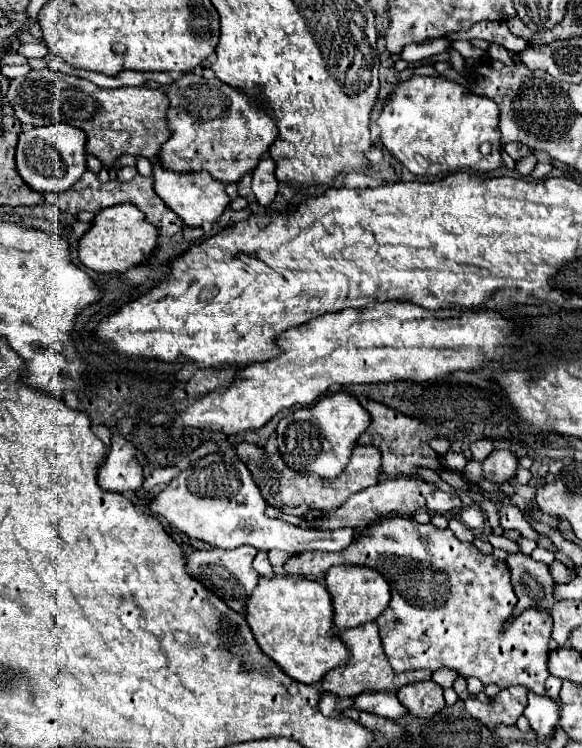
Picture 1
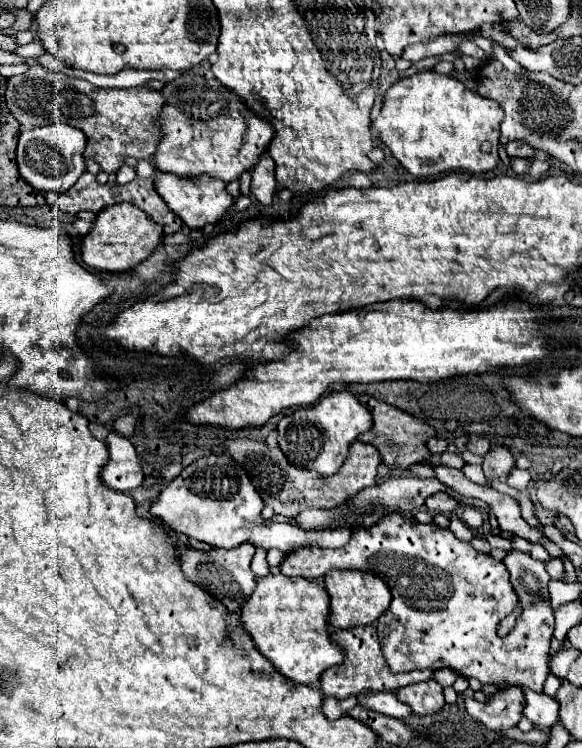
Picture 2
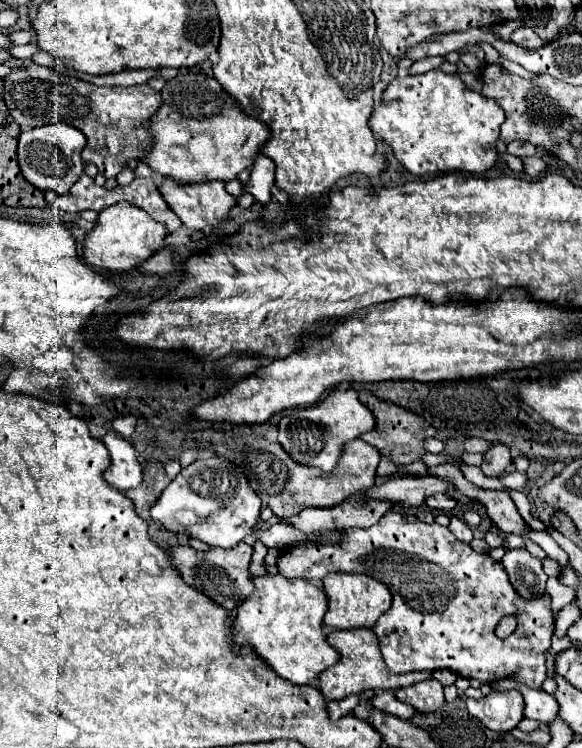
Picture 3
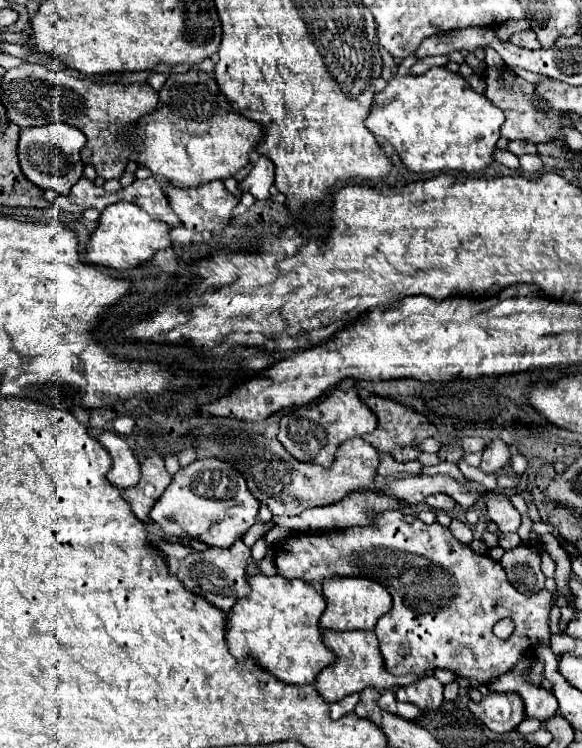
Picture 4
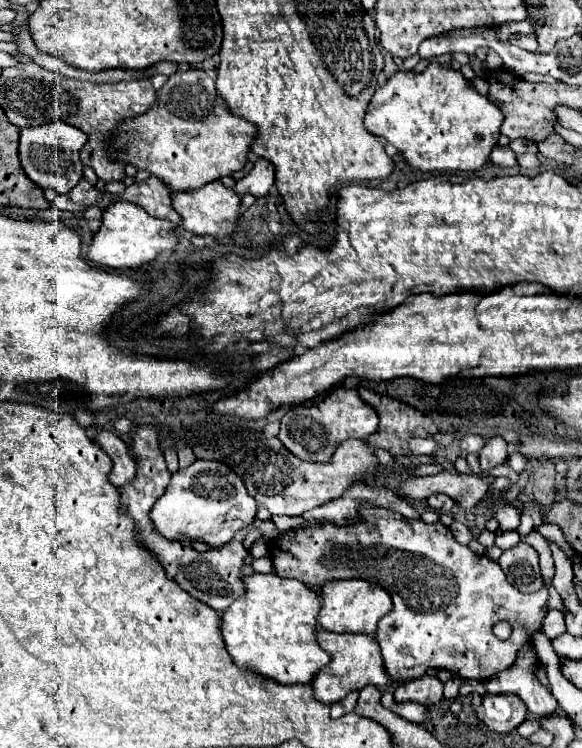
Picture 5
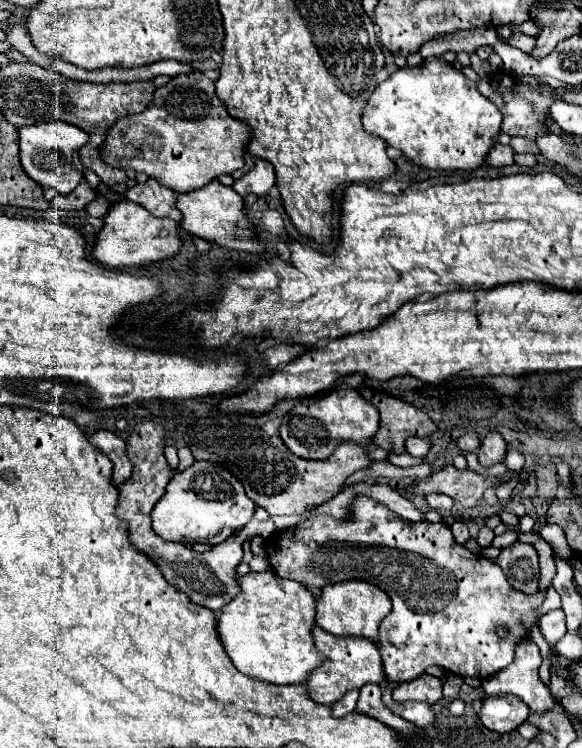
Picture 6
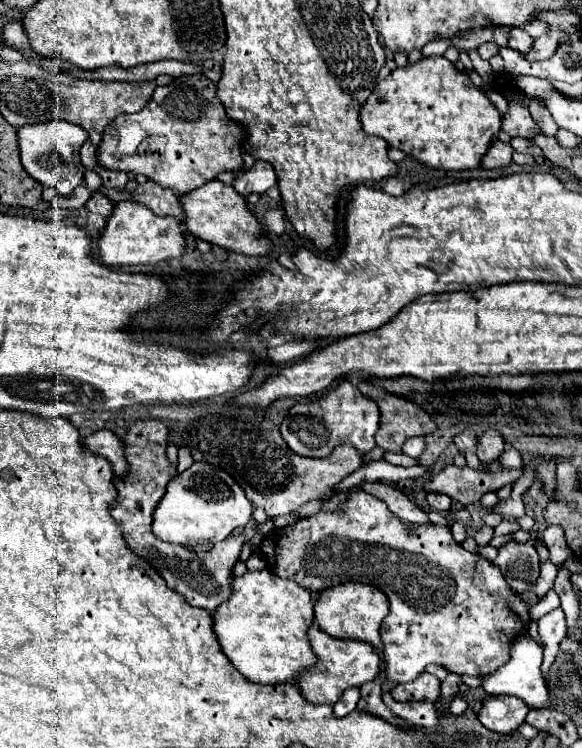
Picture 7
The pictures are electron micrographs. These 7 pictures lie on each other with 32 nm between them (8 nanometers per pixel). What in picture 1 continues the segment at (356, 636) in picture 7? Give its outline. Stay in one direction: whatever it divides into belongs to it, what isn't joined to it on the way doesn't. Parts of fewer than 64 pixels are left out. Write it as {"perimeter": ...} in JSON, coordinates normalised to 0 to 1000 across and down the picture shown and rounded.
{"perimeter":[[[570,757],[560,765],[560,786],[570,794],[574,834],[581,842],[643,832],[670,805],[670,783],[663,773],[632,757]]]}

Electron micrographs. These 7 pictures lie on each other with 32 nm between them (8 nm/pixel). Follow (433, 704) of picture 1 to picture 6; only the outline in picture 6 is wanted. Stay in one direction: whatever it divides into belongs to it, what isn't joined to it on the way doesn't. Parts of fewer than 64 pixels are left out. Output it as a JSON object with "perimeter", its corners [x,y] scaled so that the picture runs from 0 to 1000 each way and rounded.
{"perimeter":[[[725,901],[715,909],[684,914],[674,922],[674,930],[680,939],[701,939],[701,936],[715,936],[715,939],[735,939],[735,941],[749,941],[759,933],[759,909],[739,901]]]}

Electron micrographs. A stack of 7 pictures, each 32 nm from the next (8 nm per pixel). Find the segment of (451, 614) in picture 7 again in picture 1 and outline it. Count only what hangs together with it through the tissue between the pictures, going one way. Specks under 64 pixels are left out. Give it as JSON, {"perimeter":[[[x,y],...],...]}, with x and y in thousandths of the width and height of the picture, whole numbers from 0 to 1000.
{"perimeter":[[[704,690],[663,693],[653,701],[643,701],[619,714],[612,714],[608,730],[584,738],[529,738],[509,741],[491,751],[491,765],[519,770],[553,770],[567,757],[581,754],[619,754],[663,767],[670,778],[674,802],[667,813],[649,824],[653,853],[660,872],[670,882],[670,890],[680,898],[694,896],[753,896],[759,890],[784,896],[790,904],[818,904],[835,917],[856,914],[859,920],[873,917],[907,917],[918,928],[938,930],[938,906],[942,898],[942,856],[948,845],[948,826],[931,816],[900,816],[883,829],[880,816],[887,810],[887,794],[876,781],[876,762],[869,751],[835,743],[818,735],[814,727],[790,725],[777,709],[756,709],[746,701],[718,701]]]}

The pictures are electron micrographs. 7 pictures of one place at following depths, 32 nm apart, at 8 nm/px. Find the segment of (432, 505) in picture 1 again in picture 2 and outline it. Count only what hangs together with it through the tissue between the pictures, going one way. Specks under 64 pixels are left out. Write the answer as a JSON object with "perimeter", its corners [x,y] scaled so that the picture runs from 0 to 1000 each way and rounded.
{"perimeter":[[[753,658],[753,660],[742,660],[732,666],[732,679],[749,684],[749,687],[770,687],[770,684],[780,684],[784,679],[790,676],[787,666],[784,663],[773,663],[766,658]]]}

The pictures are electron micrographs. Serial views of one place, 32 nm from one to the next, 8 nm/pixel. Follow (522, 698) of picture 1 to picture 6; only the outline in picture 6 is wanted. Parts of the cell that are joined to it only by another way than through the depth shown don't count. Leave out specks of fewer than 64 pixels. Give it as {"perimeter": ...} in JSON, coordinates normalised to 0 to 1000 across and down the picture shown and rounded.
{"perimeter":[[[869,929],[875,936],[838,930],[821,952],[828,968],[845,979],[880,979],[887,976],[911,955],[904,941],[883,929]]]}

